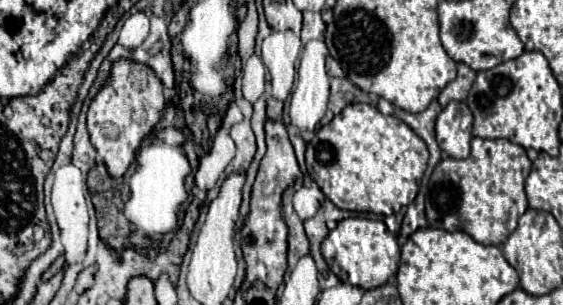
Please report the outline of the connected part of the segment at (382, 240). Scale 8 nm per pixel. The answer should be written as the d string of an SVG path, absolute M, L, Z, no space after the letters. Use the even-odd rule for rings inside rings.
M366 217L342 219L336 229L330 231L324 239L322 255L340 281L358 285L362 289L376 289L384 285L388 277L396 275L400 263L400 247L396 243L396 235L388 231L384 221L374 221Z

